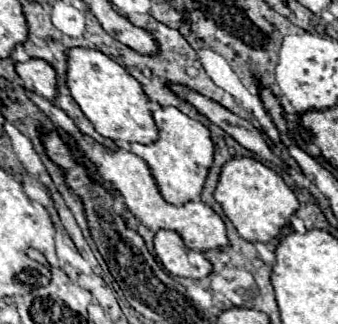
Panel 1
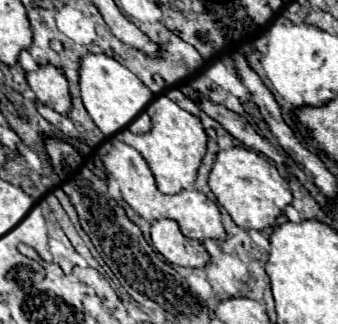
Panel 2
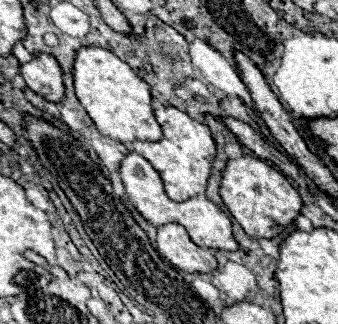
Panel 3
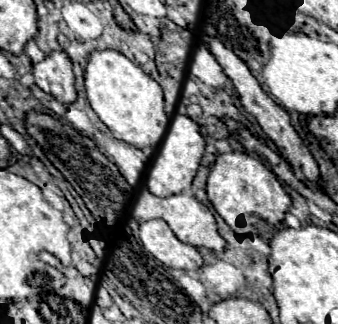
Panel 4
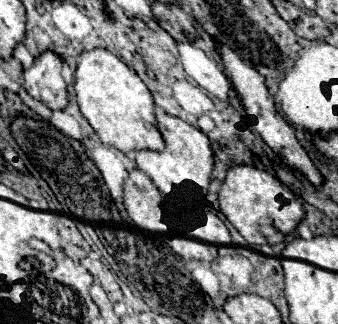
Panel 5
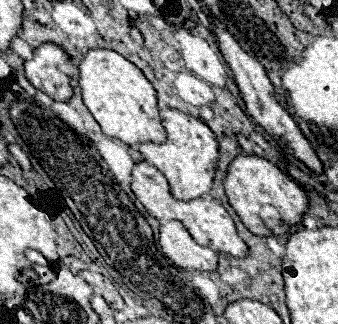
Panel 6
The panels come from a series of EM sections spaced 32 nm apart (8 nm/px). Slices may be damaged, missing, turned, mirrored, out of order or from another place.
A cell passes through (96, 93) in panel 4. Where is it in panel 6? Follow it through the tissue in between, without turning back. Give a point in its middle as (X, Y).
(124, 103)

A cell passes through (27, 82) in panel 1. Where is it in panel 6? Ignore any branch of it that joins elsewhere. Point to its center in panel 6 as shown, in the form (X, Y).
(46, 71)

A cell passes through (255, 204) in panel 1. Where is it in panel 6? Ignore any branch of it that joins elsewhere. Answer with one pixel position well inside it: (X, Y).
(253, 182)

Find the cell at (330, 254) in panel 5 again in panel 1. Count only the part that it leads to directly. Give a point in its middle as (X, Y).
(330, 299)

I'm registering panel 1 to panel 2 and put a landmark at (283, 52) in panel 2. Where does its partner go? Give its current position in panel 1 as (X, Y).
(295, 61)

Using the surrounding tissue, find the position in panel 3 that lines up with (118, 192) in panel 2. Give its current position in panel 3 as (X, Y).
(123, 197)

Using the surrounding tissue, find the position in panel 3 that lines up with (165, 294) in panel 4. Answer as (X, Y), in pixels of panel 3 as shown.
(178, 296)

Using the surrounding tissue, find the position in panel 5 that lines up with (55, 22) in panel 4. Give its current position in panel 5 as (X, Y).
(44, 25)

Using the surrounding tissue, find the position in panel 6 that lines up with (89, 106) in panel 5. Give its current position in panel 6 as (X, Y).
(91, 101)

